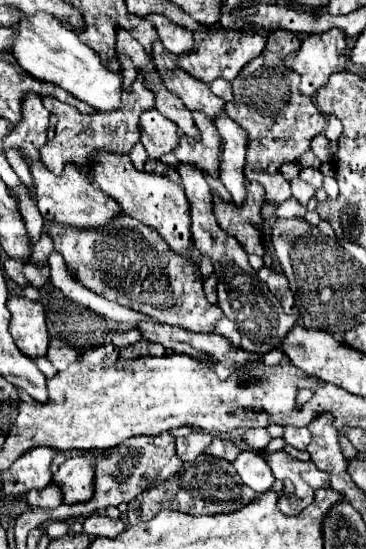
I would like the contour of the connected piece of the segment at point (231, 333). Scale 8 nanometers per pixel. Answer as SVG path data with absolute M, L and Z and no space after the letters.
M221 318L219 324L213 326L211 334L217 334L217 336L227 338L235 348L241 346L241 334L237 334L237 328L235 328L235 324L233 324L229 318Z

